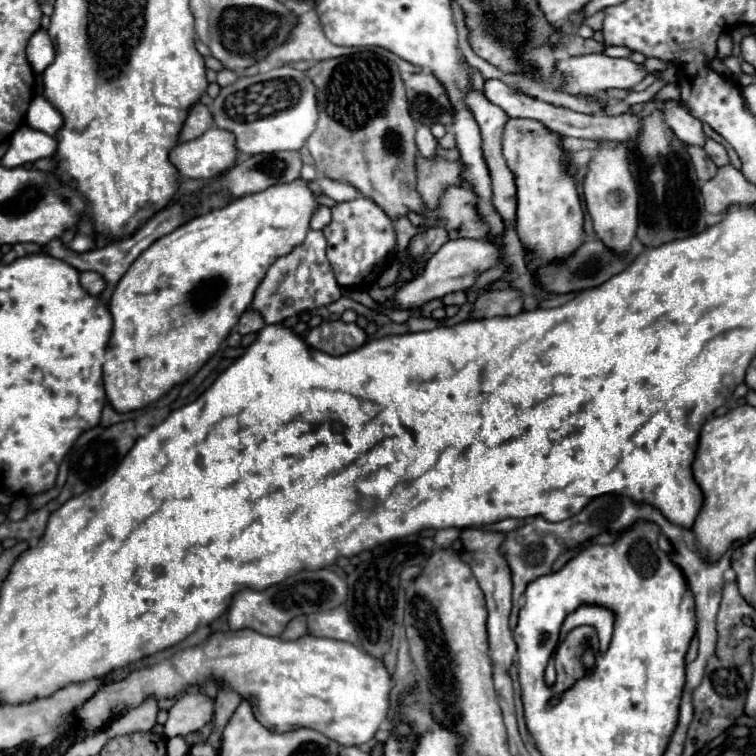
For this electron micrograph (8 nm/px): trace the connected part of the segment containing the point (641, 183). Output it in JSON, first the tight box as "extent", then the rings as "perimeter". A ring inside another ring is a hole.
{"extent":[626,110,706,248],"perimeter":[[[652,110],[650,114],[640,118],[640,132],[636,140],[628,142],[626,148],[630,172],[640,194],[638,240],[644,246],[652,248],[676,238],[688,238],[702,232],[706,228],[706,222],[692,160],[688,160],[688,152],[682,140],[676,140],[672,128],[664,124],[664,114],[660,110]]]}

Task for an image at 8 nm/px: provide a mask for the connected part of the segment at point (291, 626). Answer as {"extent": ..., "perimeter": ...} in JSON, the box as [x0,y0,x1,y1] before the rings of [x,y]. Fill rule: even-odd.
{"extent":[280,616,306,640],"perimeter":[[[296,616],[296,620],[288,622],[288,628],[282,632],[280,638],[284,640],[296,640],[306,634],[306,616]]]}

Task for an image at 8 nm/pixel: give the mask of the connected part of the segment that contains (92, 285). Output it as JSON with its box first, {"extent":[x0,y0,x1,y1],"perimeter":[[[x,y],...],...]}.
{"extent":[80,272,106,296],"perimeter":[[[82,272],[80,282],[94,296],[100,296],[106,290],[106,280],[98,272]]]}

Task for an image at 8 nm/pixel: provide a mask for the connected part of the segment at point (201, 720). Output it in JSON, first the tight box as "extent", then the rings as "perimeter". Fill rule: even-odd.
{"extent":[164,692,214,736],"perimeter":[[[200,692],[184,694],[176,700],[176,704],[168,712],[168,720],[164,724],[164,734],[172,736],[188,736],[212,720],[214,702]]]}

